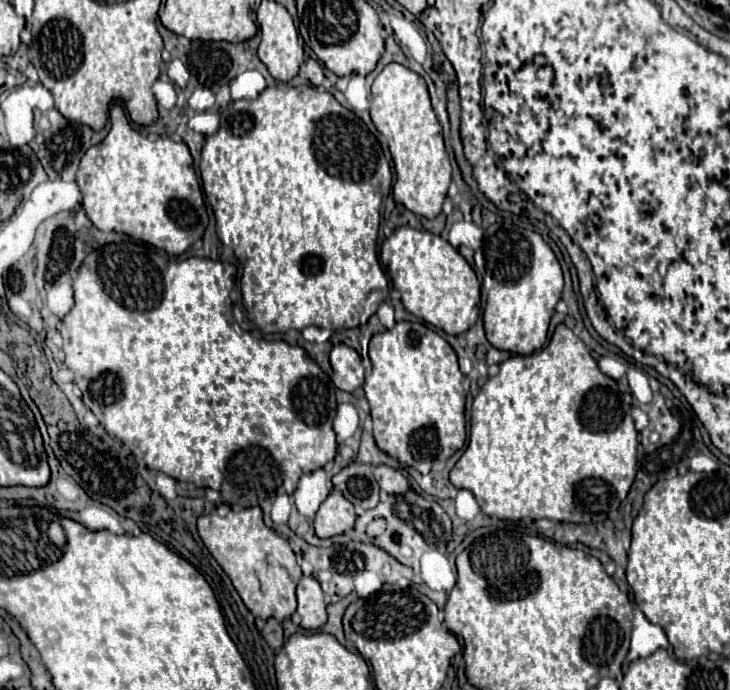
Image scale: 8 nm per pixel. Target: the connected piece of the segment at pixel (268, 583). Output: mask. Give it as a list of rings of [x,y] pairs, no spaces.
[[[221,504],[210,515],[198,517],[198,533],[254,617],[284,621],[296,611],[296,583],[302,577],[300,565],[288,541],[264,523],[258,505],[237,511],[235,506]]]

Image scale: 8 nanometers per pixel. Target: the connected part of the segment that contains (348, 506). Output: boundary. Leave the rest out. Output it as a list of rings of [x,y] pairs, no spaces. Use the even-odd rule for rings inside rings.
[[[334,489],[320,505],[314,517],[314,529],[318,537],[328,539],[352,529],[354,521],[356,521],[354,505],[340,491]]]

